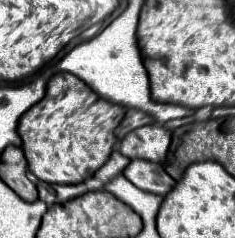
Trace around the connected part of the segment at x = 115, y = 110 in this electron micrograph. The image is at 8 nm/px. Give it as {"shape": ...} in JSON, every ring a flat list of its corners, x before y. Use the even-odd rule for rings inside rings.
{"shape":[[62,72,54,74,50,82,46,84,46,94,40,102,36,102,30,110,26,110,18,120,18,134,22,138,22,150,28,160,28,170,44,182,56,182,56,184,80,184,86,178,90,178,110,156,112,146,116,142,114,130,124,118,126,108,102,100,98,94,94,94,78,76]]}

